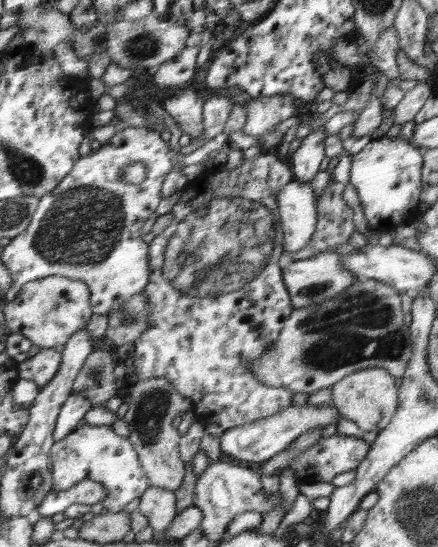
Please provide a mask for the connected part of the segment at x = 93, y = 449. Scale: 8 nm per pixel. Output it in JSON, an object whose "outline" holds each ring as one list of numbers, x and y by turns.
{"outline":[[84,423,75,429,52,448,53,490,64,491,73,488,80,481,90,479,100,482,106,488,106,496,95,505,72,504,64,510,63,515,68,518,82,517,88,512,96,515,117,513,134,498,140,498,149,488,149,477,141,465,140,455,134,450,133,443,127,437,120,437,114,433,112,426,92,425]]}

